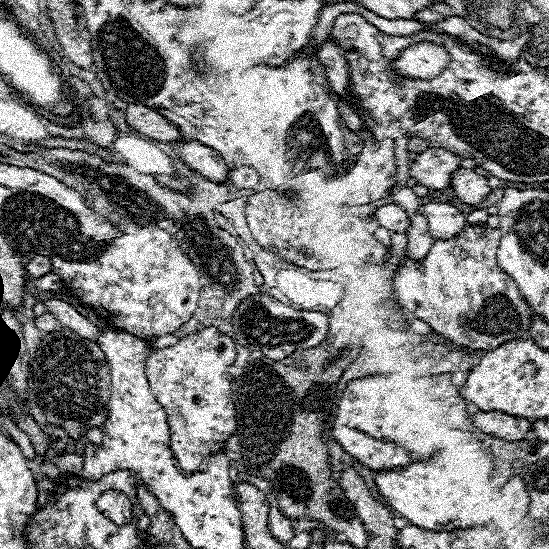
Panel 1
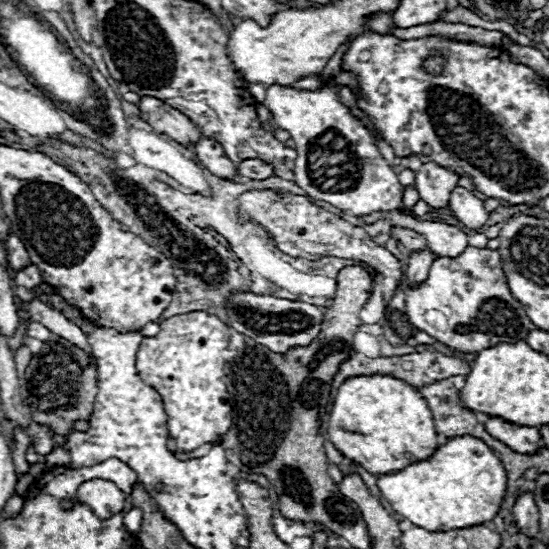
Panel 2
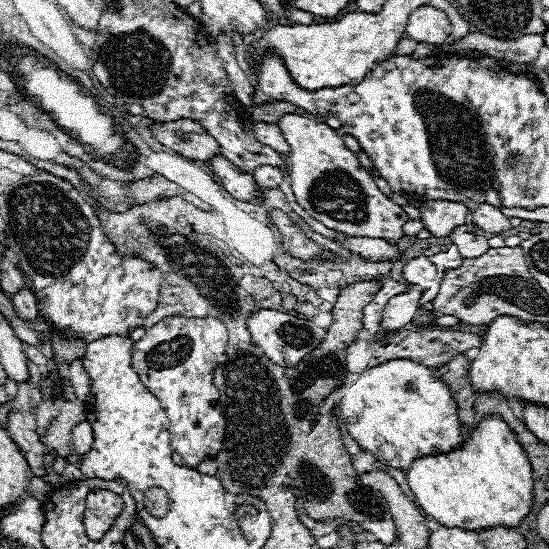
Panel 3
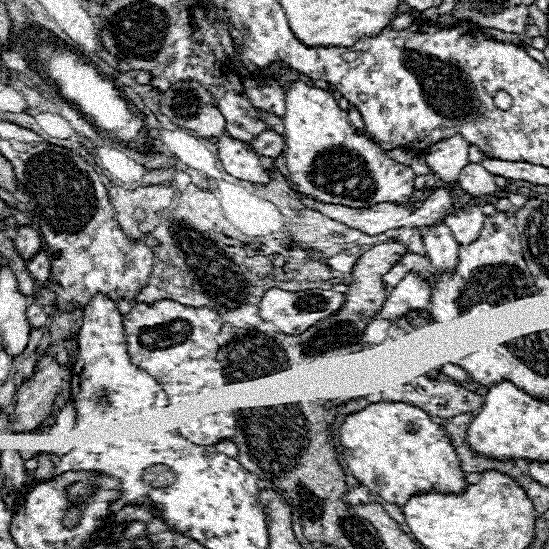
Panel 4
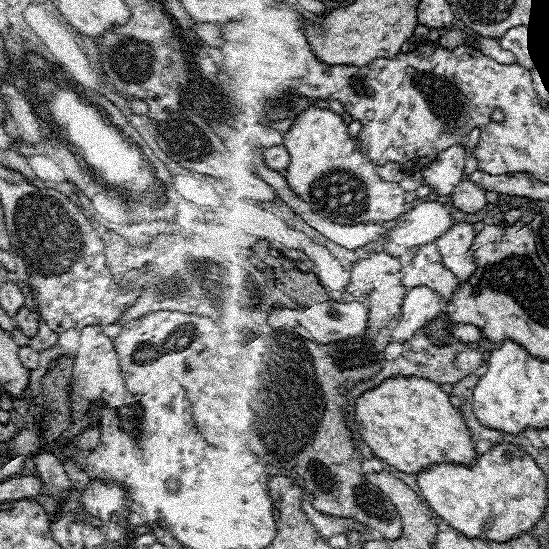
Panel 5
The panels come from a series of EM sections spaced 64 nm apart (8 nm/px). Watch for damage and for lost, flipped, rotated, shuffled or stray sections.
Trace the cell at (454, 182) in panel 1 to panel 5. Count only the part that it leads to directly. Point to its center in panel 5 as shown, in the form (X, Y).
(465, 195)

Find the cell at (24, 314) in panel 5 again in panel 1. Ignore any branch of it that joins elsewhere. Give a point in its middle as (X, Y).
(39, 266)

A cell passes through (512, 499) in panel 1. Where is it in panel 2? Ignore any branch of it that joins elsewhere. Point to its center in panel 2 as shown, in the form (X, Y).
(526, 512)

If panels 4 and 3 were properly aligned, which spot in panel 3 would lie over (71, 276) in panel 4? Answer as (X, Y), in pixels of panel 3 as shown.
(64, 318)

